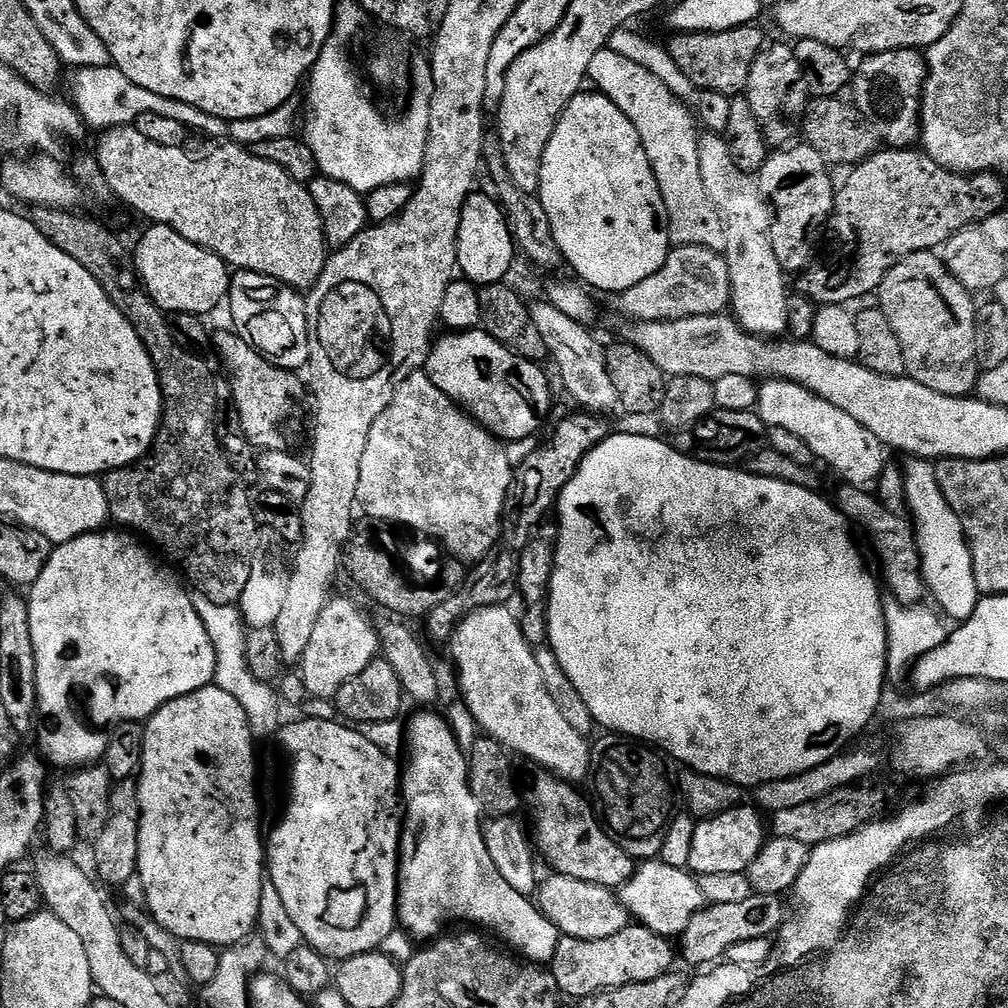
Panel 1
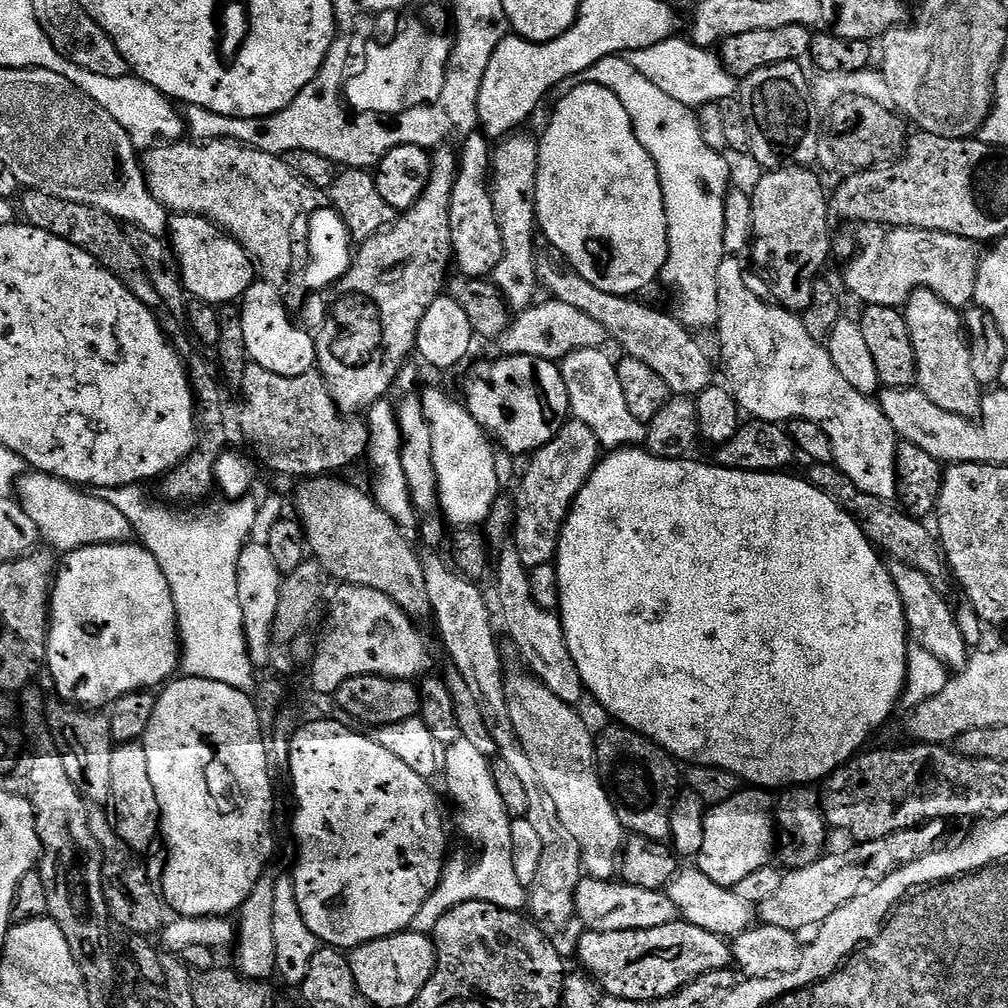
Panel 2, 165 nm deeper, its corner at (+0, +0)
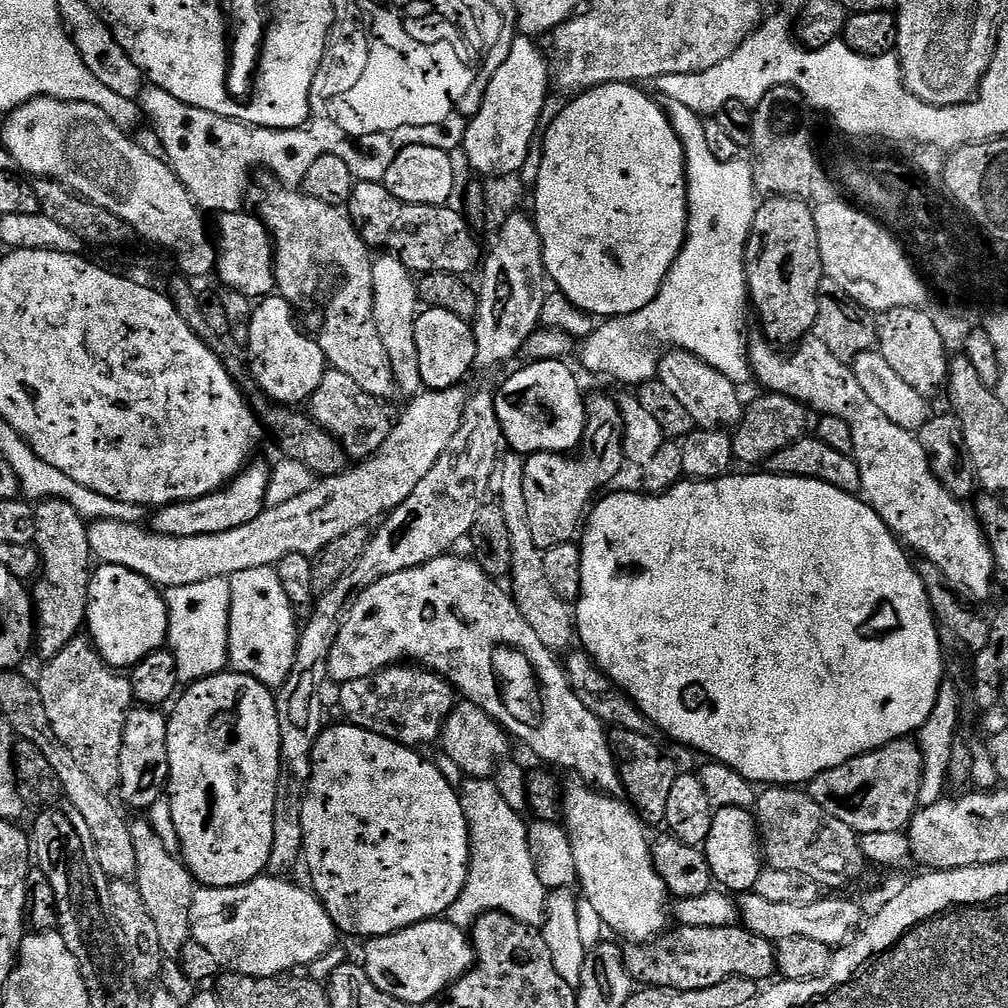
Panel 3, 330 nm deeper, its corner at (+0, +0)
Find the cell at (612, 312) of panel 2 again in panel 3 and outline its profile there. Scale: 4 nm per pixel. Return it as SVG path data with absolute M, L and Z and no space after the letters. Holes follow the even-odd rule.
M668 350L660 357L658 380L665 392L669 392L690 414L693 425L702 428L723 428L735 426L744 417L745 401L740 401L737 385L730 382L716 368L700 360L693 352Z

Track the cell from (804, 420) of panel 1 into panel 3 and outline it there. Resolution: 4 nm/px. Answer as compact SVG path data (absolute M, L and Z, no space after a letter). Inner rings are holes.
M753 339L748 345L748 362L752 365L755 383L760 383L764 387L761 389L768 392L799 400L809 409L817 408L817 413L842 418L850 426L850 434L854 434L851 455L860 471L863 499L909 549L917 548L927 563L938 566L957 592L969 592L973 601L986 599L992 592L992 579L997 579L998 573L980 517L969 505L968 508L964 505L967 503L961 497L952 496L936 477L919 439L890 422L890 418L870 402L866 390L858 386L851 367L834 358L822 341L806 340L797 352L783 356L774 345Z

